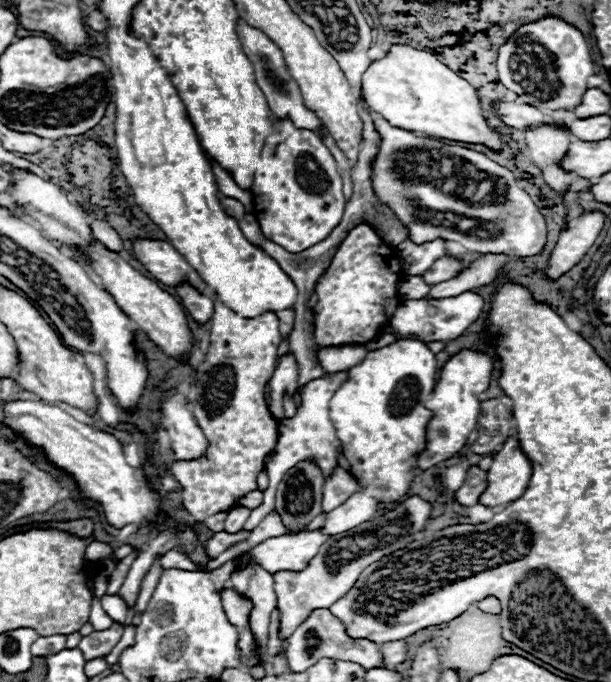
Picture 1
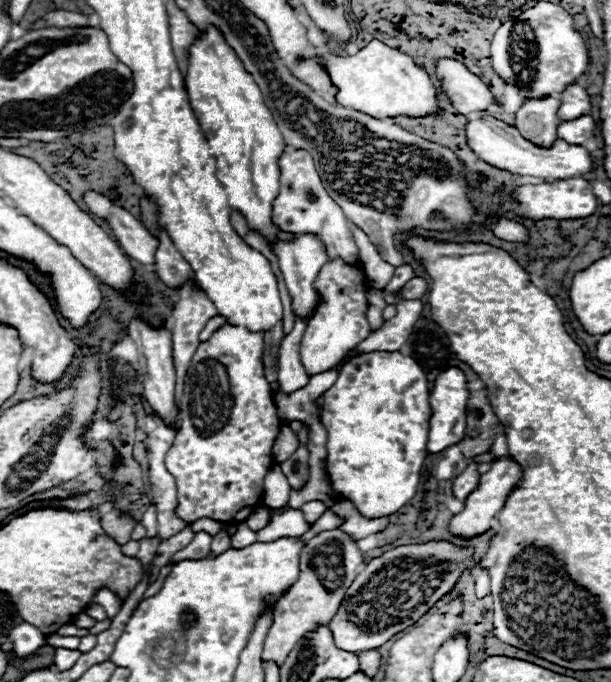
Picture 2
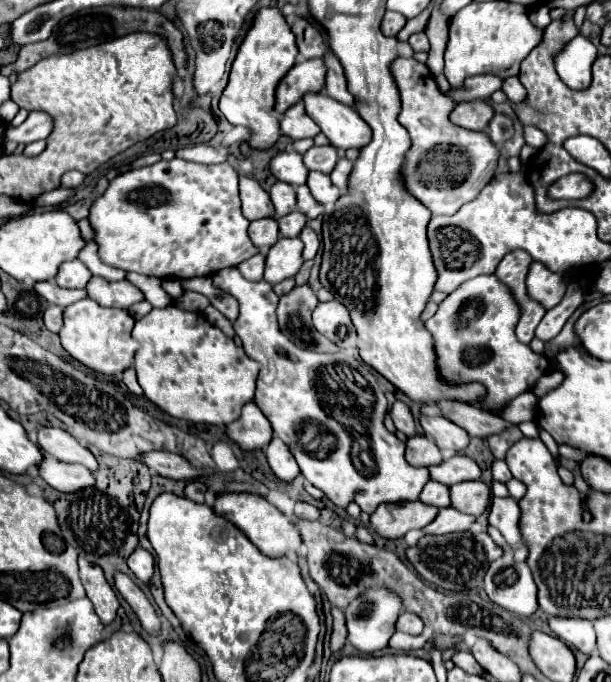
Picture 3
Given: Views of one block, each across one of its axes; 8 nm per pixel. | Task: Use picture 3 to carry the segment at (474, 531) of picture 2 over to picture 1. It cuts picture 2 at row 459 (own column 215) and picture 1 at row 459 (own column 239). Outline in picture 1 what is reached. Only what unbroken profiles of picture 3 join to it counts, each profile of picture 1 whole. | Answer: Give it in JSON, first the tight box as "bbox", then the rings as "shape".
{"bbox":[480,438,532,508],"shape":[[[518,438],[504,442],[502,450],[494,454],[488,470],[488,488],[480,496],[480,504],[494,508],[518,500],[528,488],[532,476],[532,464],[520,450]]]}

